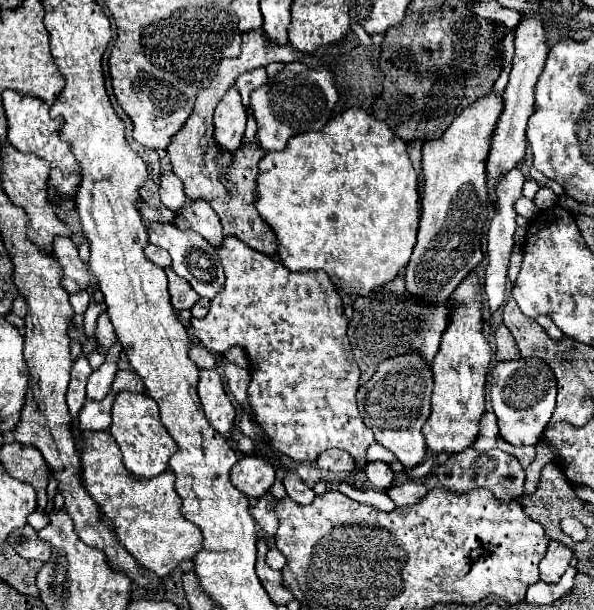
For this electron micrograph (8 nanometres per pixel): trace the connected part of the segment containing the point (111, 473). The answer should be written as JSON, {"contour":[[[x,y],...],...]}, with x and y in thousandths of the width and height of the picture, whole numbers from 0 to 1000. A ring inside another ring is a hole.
{"contour":[[[180,707],[140,710],[136,730],[140,798],[160,818],[173,844],[187,854],[200,890],[264,946],[281,946],[305,920],[325,916],[338,900],[342,880],[328,857],[318,857],[305,844],[305,818],[295,805],[295,785],[288,772],[244,785],[217,775],[207,762],[204,739]]]}

